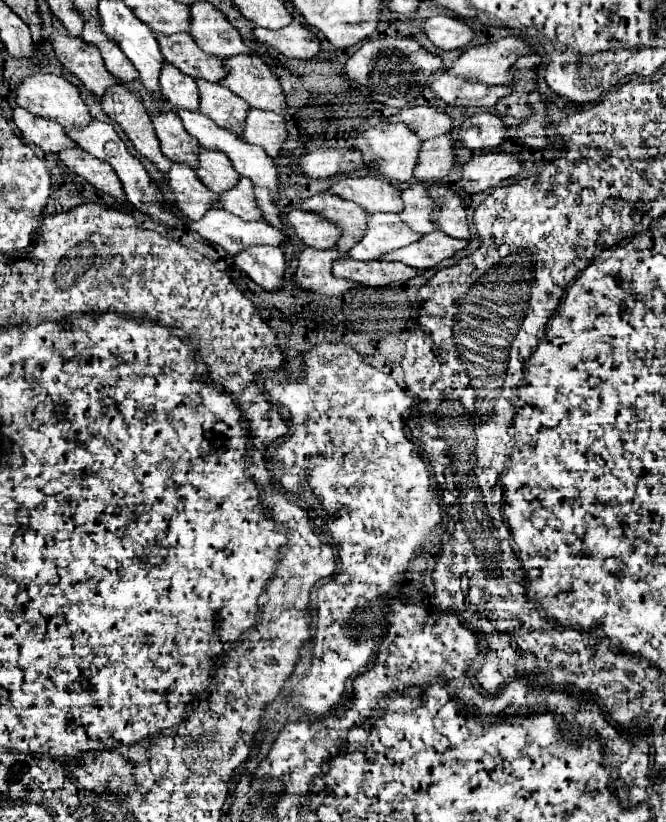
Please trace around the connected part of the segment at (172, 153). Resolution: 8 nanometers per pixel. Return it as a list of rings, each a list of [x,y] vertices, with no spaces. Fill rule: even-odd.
[[[172,112],[158,114],[152,116],[152,124],[164,156],[170,160],[184,160],[184,164],[196,168],[196,152],[200,150],[200,144],[196,144],[196,140],[188,136],[184,126],[180,124],[180,118],[172,116]]]

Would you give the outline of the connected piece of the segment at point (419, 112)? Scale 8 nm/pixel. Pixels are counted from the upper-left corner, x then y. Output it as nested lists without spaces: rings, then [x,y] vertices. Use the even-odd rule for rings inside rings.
[[[414,106],[414,108],[404,108],[398,114],[392,114],[384,118],[386,122],[404,122],[420,140],[434,138],[440,134],[448,134],[452,126],[452,118],[444,112],[438,112],[436,108],[430,106]]]

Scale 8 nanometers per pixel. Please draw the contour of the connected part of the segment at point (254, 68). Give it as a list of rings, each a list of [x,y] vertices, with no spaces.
[[[238,54],[224,58],[224,70],[228,74],[218,84],[230,88],[252,108],[284,114],[286,100],[280,82],[258,56]]]

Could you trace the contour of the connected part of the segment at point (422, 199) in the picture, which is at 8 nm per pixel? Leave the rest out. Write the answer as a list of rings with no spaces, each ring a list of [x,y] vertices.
[[[414,184],[402,190],[400,198],[404,202],[404,210],[398,212],[398,216],[402,218],[404,224],[408,224],[408,228],[412,228],[418,234],[428,234],[436,230],[436,226],[430,220],[432,202],[428,200],[424,184]]]

